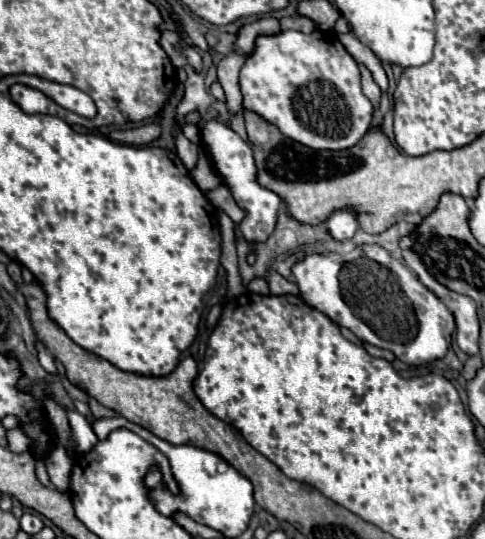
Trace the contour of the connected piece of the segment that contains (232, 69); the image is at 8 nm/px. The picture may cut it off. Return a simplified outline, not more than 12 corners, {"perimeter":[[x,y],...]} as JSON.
{"perimeter":[[234,51],[216,67],[218,83],[226,93],[226,107],[238,113],[242,93],[240,69],[248,53]]}

